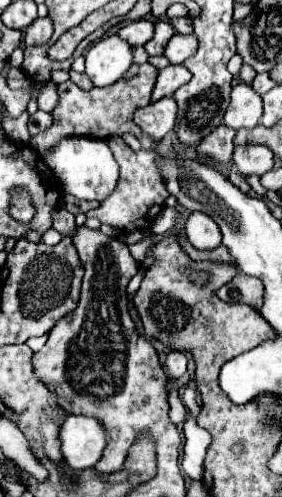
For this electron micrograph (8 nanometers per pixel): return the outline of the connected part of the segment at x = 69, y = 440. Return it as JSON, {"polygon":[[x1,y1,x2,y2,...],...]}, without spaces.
{"polygon":[[68,415,60,429,62,453,68,465,86,469,98,463,106,445,106,429,96,417]]}

